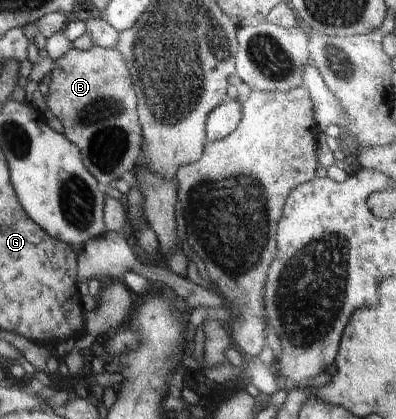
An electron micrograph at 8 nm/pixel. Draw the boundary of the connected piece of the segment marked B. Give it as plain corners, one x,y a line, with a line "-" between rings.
93,45
89,50
82,51
73,47
67,54
64,54
55,61
55,68
53,68
50,74
52,80
51,84
48,85
49,95
46,100
48,109
59,118
59,122
63,125
64,135
68,137
73,144
76,144
77,148
80,148
82,154
85,154
85,164
89,164
89,172
92,173
94,177
97,177
97,180
100,181
101,184
109,186
109,182
113,182
113,180
117,181
117,178
123,178
125,172
131,173
131,170
135,170
143,153
143,126
139,121
138,100
135,86
132,84
131,73
128,71
128,65
124,60
124,56
115,48
106,49

